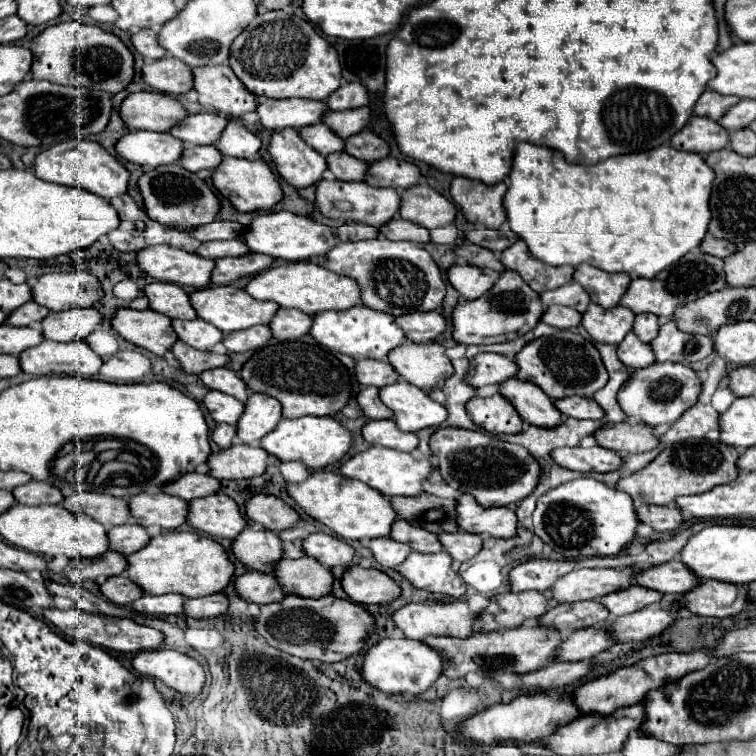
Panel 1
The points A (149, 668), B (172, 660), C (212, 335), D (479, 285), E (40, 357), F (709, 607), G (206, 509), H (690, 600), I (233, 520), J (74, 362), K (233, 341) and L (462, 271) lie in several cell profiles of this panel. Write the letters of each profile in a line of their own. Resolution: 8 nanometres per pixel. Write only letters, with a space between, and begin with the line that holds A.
A B
C
D L
E J
F H
G I
K

